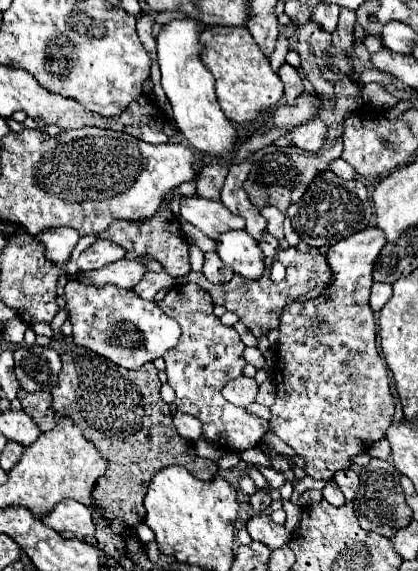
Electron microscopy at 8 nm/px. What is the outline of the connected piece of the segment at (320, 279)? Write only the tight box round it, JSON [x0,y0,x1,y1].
[185,243,333,339]

